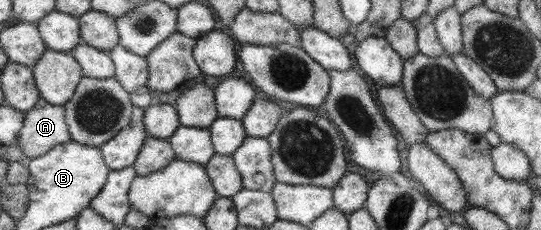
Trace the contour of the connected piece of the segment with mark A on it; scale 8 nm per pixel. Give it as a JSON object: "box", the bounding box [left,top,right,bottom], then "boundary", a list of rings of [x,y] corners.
{"box":[16,98,71,159],"boundary":[[[41,98],[36,107],[25,112],[25,124],[16,143],[32,159],[41,157],[71,140],[65,106],[52,105]]]}

